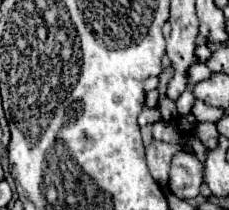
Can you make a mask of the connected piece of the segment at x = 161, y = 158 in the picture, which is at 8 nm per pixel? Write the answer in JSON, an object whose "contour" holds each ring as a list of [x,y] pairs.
{"contour":[[[152,141],[146,147],[146,161],[148,161],[148,169],[152,173],[152,177],[160,183],[166,185],[168,183],[168,169],[170,169],[170,157],[182,151],[182,147],[172,145],[172,143],[164,143],[164,141]]]}

